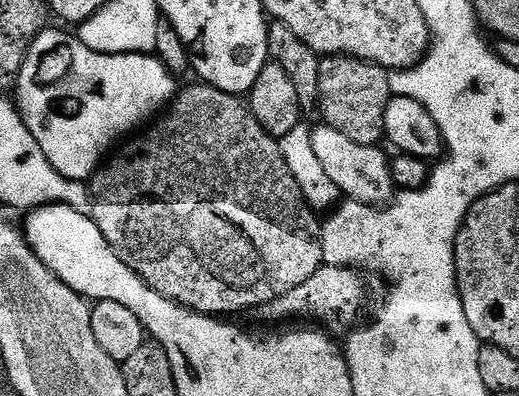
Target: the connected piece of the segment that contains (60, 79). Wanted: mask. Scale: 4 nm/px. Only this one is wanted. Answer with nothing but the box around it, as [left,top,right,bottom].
[17,28,177,182]

